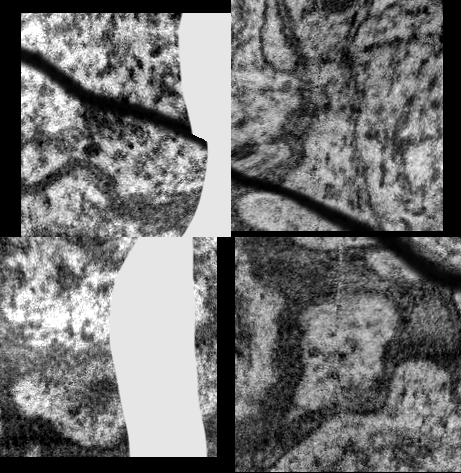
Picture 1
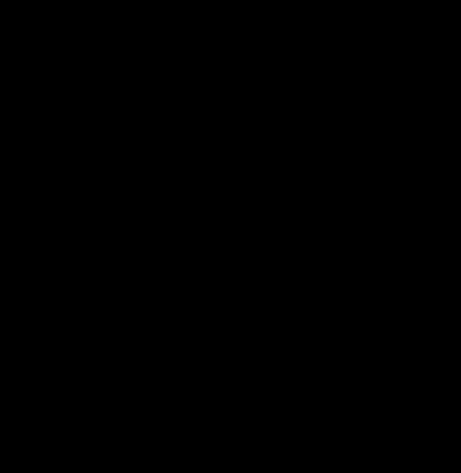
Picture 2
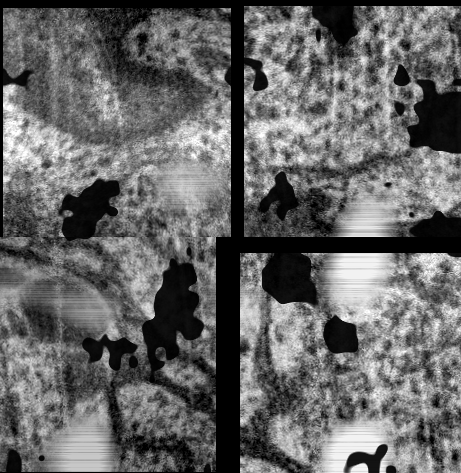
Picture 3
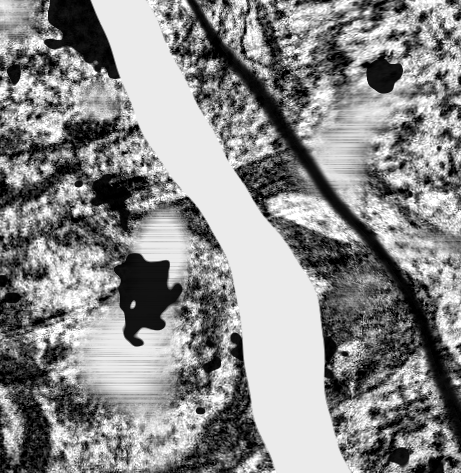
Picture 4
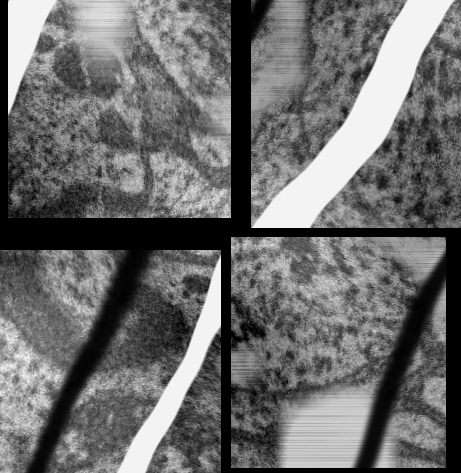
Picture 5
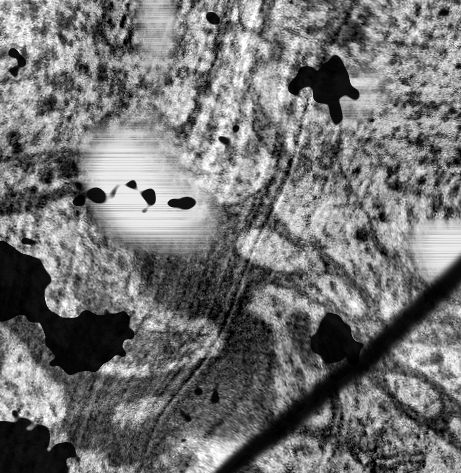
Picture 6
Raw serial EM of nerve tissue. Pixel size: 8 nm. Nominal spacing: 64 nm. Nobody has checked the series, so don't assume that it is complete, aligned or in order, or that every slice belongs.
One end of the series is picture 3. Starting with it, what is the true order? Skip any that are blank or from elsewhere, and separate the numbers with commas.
3, 5, 6, 1, 4

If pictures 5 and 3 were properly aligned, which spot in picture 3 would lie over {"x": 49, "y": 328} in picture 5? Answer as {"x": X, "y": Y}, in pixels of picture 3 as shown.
{"x": 46, "y": 109}

